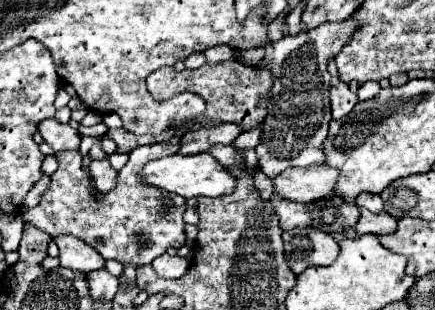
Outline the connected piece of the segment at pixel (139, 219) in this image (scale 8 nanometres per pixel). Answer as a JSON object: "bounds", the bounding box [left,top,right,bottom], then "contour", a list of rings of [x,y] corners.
{"bounds":[22,135,186,265],"contour":[[[174,135],[170,141],[160,141],[152,145],[142,145],[130,153],[130,161],[118,175],[118,187],[108,193],[100,193],[90,185],[88,173],[82,169],[82,155],[74,151],[58,151],[58,171],[50,177],[50,185],[40,197],[40,203],[28,211],[22,212],[23,221],[34,223],[44,229],[50,237],[58,235],[76,235],[88,245],[92,245],[104,259],[116,259],[120,263],[146,265],[156,257],[164,255],[166,249],[180,249],[186,241],[184,235],[184,211],[186,199],[176,197],[174,193],[164,193],[162,189],[140,185],[138,171],[150,159],[176,155],[180,149],[180,135]]]}

